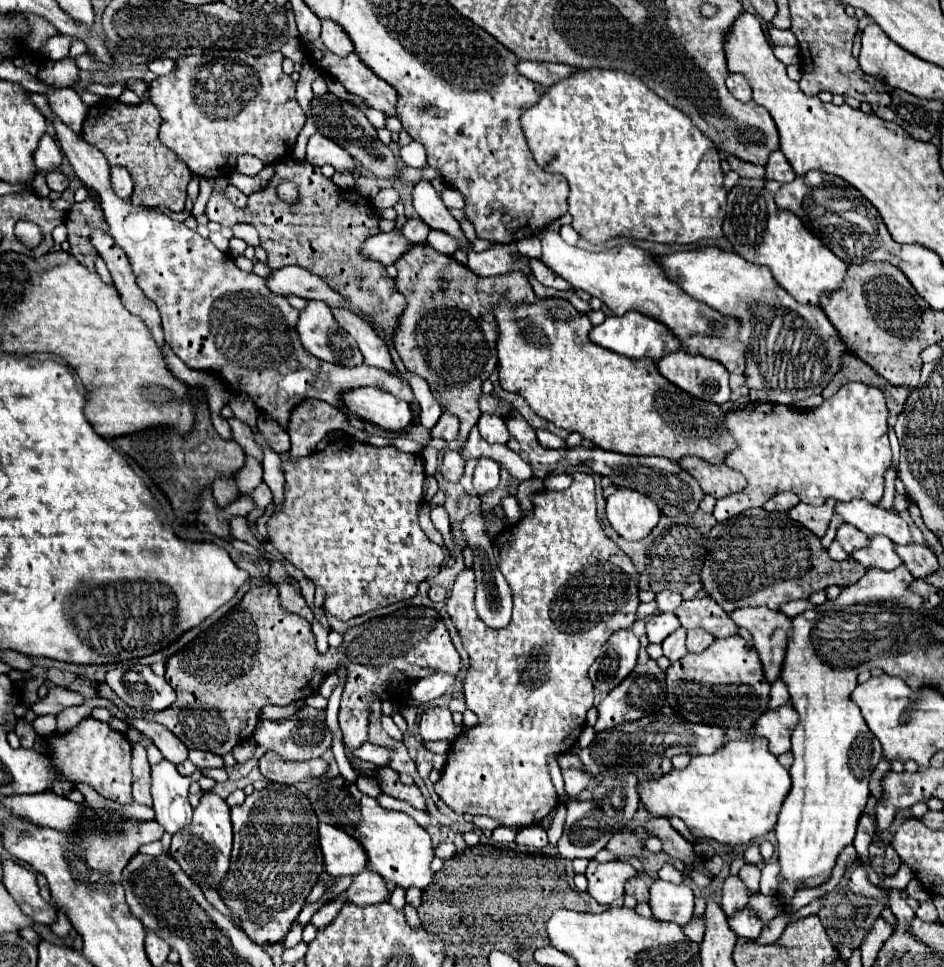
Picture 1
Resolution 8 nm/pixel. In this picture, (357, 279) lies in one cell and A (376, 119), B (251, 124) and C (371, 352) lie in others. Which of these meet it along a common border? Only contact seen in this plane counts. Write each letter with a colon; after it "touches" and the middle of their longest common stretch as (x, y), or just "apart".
A: apart
B: touches (282, 159)
C: touches (368, 322)

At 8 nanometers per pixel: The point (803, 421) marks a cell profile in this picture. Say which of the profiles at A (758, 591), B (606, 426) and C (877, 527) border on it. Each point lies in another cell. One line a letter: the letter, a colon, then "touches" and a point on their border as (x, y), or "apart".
A: touches (740, 513)
B: touches (732, 436)
C: touches (857, 498)

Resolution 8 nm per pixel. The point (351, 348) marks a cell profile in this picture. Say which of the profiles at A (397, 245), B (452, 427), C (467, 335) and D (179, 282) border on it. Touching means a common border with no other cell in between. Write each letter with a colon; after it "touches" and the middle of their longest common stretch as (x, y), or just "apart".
A: apart
B: apart
C: apart
D: touches (316, 356)

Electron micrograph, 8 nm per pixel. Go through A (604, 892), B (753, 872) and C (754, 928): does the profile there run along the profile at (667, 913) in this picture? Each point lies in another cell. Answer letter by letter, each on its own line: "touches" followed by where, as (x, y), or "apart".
A: apart
B: apart
C: apart

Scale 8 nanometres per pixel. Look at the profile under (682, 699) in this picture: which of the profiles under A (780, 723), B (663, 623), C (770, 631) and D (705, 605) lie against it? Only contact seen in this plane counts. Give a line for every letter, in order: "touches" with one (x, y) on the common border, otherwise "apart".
A: touches (759, 718)
B: apart
C: touches (762, 666)
D: touches (726, 636)

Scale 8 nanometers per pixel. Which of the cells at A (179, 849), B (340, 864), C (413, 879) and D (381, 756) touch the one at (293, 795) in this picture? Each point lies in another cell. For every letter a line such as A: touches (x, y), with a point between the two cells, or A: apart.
A: touches (231, 847)
B: touches (320, 849)
C: touches (312, 809)
D: apart

